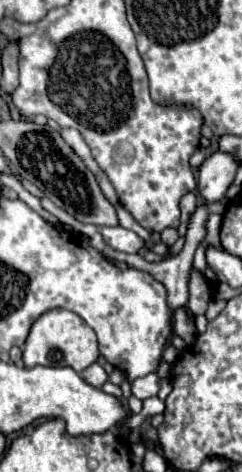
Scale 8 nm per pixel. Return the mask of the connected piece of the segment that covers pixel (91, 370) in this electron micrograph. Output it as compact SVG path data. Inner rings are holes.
M94 362L94 364L90 364L90 366L82 372L82 378L84 378L88 384L100 388L100 386L108 380L108 374L104 372L104 368L102 368L98 362Z

